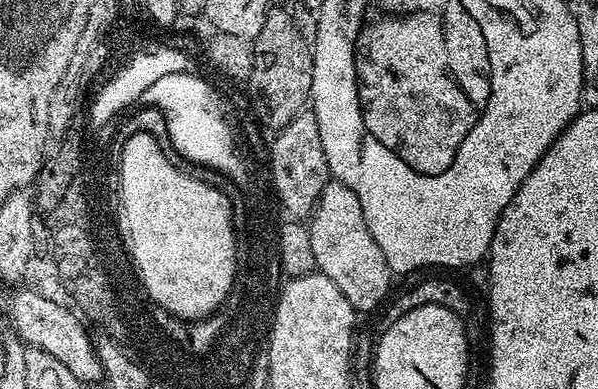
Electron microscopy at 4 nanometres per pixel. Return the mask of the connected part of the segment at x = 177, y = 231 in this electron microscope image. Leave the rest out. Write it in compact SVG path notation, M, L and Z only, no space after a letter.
M138 135L139 139L129 137L125 141L124 152L122 156L122 166L119 169L120 181L119 187L123 189L123 199L125 201L124 223L127 226L127 240L133 244L132 255L138 259L138 268L140 269L139 281L142 287L147 291L147 298L157 306L166 310L170 315L184 321L194 321L206 319L214 315L215 312L223 306L226 301L230 287L233 285L234 271L229 264L229 239L232 237L232 200L222 195L215 187L210 187L203 179L194 179L191 175L186 175L184 168L179 166L173 173L170 169L165 169L163 155L155 152L154 145L149 145L148 139Z

